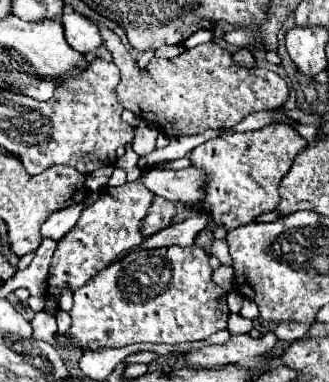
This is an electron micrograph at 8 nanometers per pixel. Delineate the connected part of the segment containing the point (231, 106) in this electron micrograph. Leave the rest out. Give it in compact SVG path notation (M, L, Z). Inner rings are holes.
M97 23L103 45L113 55L113 63L121 69L121 81L115 87L119 103L139 115L143 121L153 123L167 137L197 135L207 129L223 129L237 125L243 117L263 109L283 107L289 95L287 83L269 69L245 69L231 61L227 49L215 43L197 45L183 51L173 61L153 57L149 65L139 67L137 59L131 57L127 47L121 43L117 33ZM153 115L153 117L143 117Z

